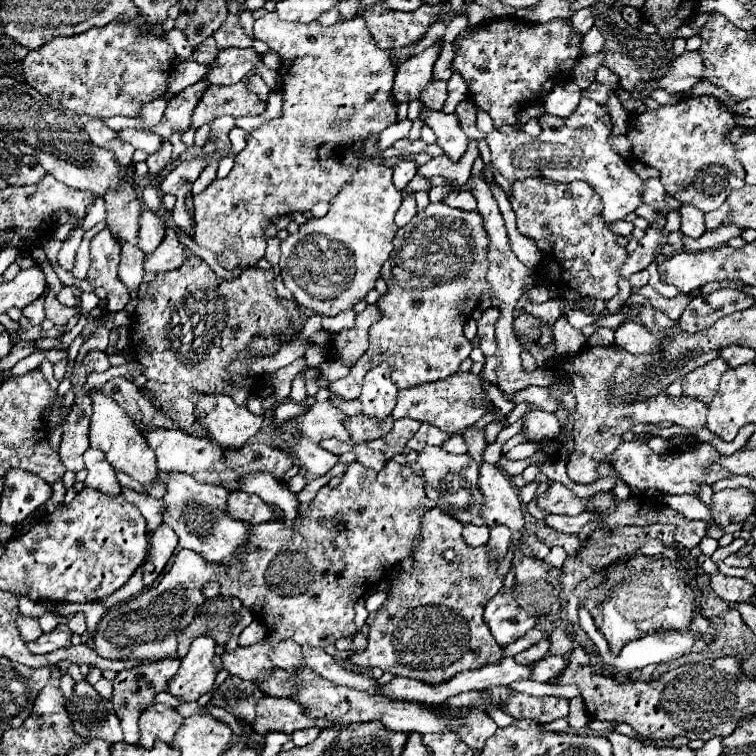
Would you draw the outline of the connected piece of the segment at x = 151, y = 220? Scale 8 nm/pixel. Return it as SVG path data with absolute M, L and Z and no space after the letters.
M142 209L140 213L140 233L138 233L138 247L148 255L152 253L164 239L166 223L150 209Z

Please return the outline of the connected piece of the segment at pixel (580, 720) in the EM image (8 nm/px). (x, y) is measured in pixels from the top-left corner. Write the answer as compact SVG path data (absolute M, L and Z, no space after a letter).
M580 697L570 699L570 715L568 715L566 721L568 721L568 725L570 725L572 729L582 729L582 727L586 727L586 723L588 723L588 713L586 713L584 703L582 703Z

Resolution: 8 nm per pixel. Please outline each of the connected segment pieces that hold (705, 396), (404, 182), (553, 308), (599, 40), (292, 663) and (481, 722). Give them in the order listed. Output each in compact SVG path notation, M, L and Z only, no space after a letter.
M718 357L712 363L690 371L682 381L682 395L704 401L708 405L718 389L720 377L726 369L728 369L728 363L722 357Z
M400 161L396 167L394 167L394 187L400 191L400 193L412 193L408 187L408 183L412 181L412 177L416 175L416 163L414 161Z
M550 299L546 303L540 303L540 305L534 305L534 311L528 311L532 313L534 317L542 319L544 325L550 327L552 331L552 325L558 321L558 317L562 315L562 301L560 299Z
M595 25L583 37L581 49L582 53L586 56L602 51L605 43L605 38L600 29Z
M280 641L276 649L272 649L272 653L268 655L272 657L272 663L280 669L294 669L294 667L304 665L300 645L296 645L294 641Z
M468 709L468 713L464 713L464 725L454 729L454 733L458 733L458 737L472 749L482 749L496 729L496 723L486 713L480 713L480 709Z

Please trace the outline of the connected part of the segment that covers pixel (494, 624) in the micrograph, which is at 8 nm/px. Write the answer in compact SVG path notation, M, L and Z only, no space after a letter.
M500 589L484 609L484 621L500 647L520 639L536 625L536 617L526 613L514 599L512 589Z

